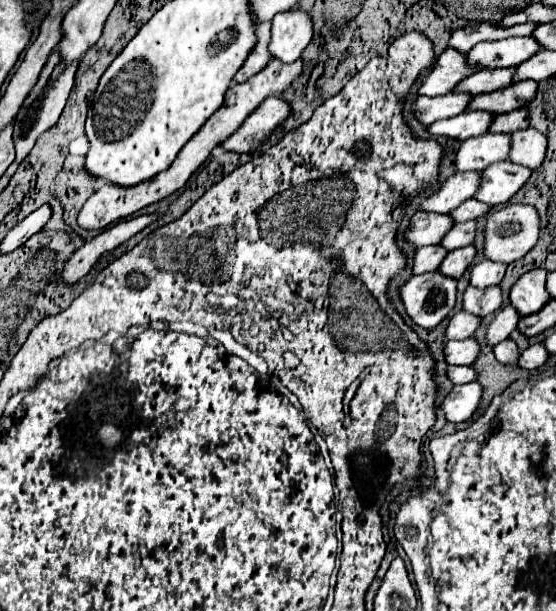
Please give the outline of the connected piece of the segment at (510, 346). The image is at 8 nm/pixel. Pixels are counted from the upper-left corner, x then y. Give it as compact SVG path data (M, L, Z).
M511 338L499 342L499 344L493 348L493 352L495 352L495 358L497 358L499 362L503 362L503 364L517 364L517 360L521 358L521 350L517 348L517 344L515 344Z

